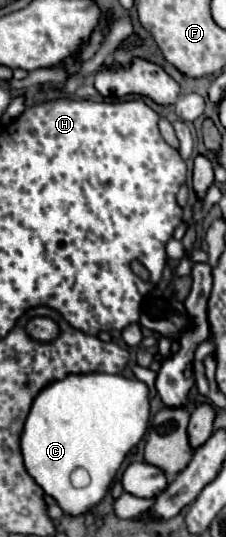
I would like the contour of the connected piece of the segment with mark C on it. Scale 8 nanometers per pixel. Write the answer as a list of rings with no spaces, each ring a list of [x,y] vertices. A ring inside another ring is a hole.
[[[90,373],[90,375],[68,375],[62,381],[54,381],[46,387],[36,399],[30,409],[30,415],[24,425],[22,433],[22,455],[28,473],[32,479],[58,501],[58,505],[68,515],[80,515],[92,509],[102,501],[112,483],[116,471],[120,469],[122,461],[126,459],[128,451],[138,445],[144,437],[150,419],[150,399],[148,387],[138,379],[126,379],[122,375],[108,375],[108,373]],[[76,467],[84,467],[90,473],[90,485],[76,489],[70,485],[70,475]]]

